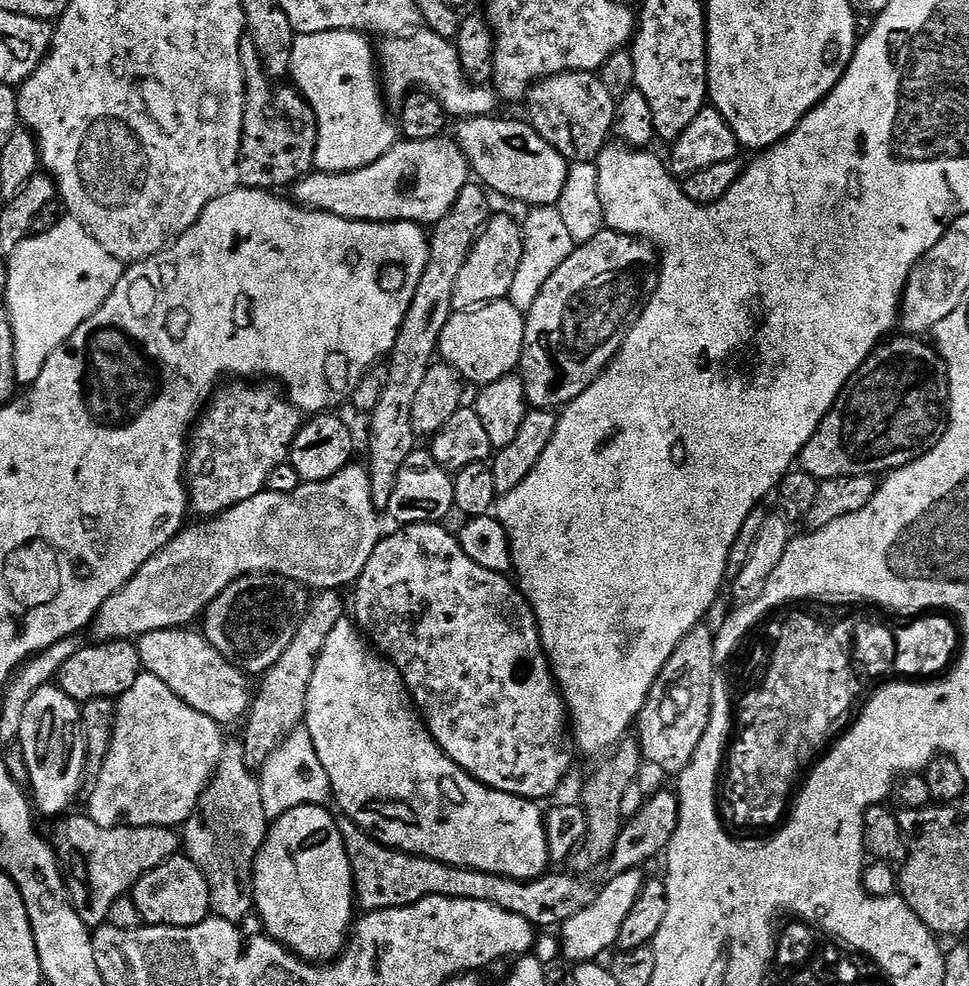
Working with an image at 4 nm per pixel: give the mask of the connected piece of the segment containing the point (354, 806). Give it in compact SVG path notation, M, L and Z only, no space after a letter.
M351 619L340 620L338 626L334 626L330 638L326 638L326 646L322 646L318 666L314 666L314 678L310 678L306 727L314 742L314 750L318 750L318 759L321 760L322 766L326 766L334 804L336 800L337 806L340 807L339 811L343 815L349 816L367 836L373 836L379 844L384 844L387 848L396 848L400 852L411 852L414 856L425 856L443 864L453 864L455 868L473 868L515 880L536 880L549 871L550 861L546 846L546 830L544 829L545 813L542 811L541 805L531 800L523 800L520 796L511 796L505 792L488 788L482 782L475 780L466 770L459 768L428 732L428 726L417 712L416 705L412 702L412 693L404 685L398 669L392 665L391 660L374 650L373 645L365 639L359 627Z

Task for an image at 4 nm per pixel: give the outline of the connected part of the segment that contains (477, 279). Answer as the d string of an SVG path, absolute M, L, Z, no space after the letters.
M493 215L484 231L476 239L470 250L470 258L466 258L466 266L458 273L458 282L454 286L452 307L456 310L467 310L491 300L503 300L511 297L512 287L516 284L516 275L520 272L520 263L524 260L526 245L524 230L519 219L512 216Z

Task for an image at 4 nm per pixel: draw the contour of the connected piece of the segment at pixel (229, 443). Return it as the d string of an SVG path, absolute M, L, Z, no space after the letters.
M268 382L228 383L225 383L208 401L190 436L186 461L186 487L191 511L197 512L200 518L215 518L235 504L246 502L265 491L270 474L274 474L276 467L291 457L292 443L302 423L300 409L294 407L279 387Z

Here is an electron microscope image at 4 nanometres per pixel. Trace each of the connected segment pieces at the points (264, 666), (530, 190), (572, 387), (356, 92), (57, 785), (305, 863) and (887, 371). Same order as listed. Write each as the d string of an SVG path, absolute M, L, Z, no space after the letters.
M261 574L234 581L202 614L202 635L233 666L246 674L263 674L282 658L308 609L309 589L285 576Z
M499 115L464 118L456 128L454 139L466 154L468 167L475 179L489 193L517 200L520 204L547 208L556 206L562 198L569 172L569 162L532 129L531 124L520 120L499 120Z
M603 230L595 234L594 238L591 238L590 241L585 244L576 245L576 249L570 254L570 258L566 258L566 262L562 262L562 266L558 266L558 270L554 270L554 274L550 274L546 286L542 286L538 289L535 293L537 296L532 300L532 305L526 308L524 349L522 350L518 374L526 386L526 398L528 399L529 405L531 405L532 408L560 410L571 404L573 400L578 399L579 396L608 369L609 364L612 363L612 359L618 355L620 347L624 345L624 340L628 336L629 328L638 322L638 318L648 304L649 298L656 292L659 281L660 257L656 249L653 248L647 240L640 239L639 236L627 236L621 232Z
M355 30L347 32L323 32L296 36L293 42L291 83L308 101L316 115L318 146L316 147L317 172L353 172L362 166L378 162L398 142L398 128L388 121L384 113L386 101L378 83L378 60L374 48L368 45L369 37Z
M46 686L38 690L34 698L30 698L30 706L26 706L26 714L22 718L18 748L24 751L24 764L28 767L28 780L32 783L30 796L35 807L39 811L41 808L46 815L52 816L51 818L63 817L69 811L67 808L75 802L76 795L79 794L84 784L86 742L84 741L84 728L80 725L80 710L81 705L70 699L59 686Z
M307 804L301 808L295 808L280 817L271 825L268 838L264 841L264 847L260 849L260 856L256 860L256 902L255 911L260 912L260 916L264 919L263 931L267 933L273 940L277 940L279 944L283 944L285 948L290 949L295 956L299 956L302 960L309 962L331 962L343 953L349 939L350 933L354 927L354 915L352 916L352 908L354 909L354 885L352 882L352 871L350 870L350 862L348 855L344 849L342 842L342 834L336 825L336 816L328 813L329 809L324 806Z
M904 334L901 337L901 340L889 339L881 343L842 389L818 430L800 452L799 471L819 481L847 476L876 476L905 468L938 446L948 429L948 368L944 365L944 356L936 353L930 345L923 344L920 341L923 339L915 335Z

